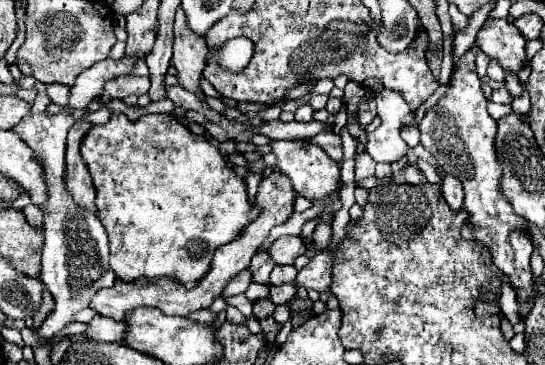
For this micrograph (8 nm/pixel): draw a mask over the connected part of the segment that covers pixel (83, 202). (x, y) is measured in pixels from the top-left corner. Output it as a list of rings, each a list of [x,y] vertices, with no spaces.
[[[82,119],[76,120],[67,135],[66,155],[65,155],[65,183],[67,191],[83,207],[85,211],[97,215],[95,207],[95,187],[91,181],[91,175],[87,171],[87,165],[83,165],[79,145],[83,135],[89,131],[92,124]]]

